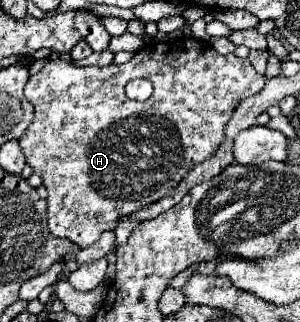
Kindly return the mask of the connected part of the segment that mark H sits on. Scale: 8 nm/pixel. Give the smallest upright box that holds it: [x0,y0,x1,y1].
[20,37,266,247]

